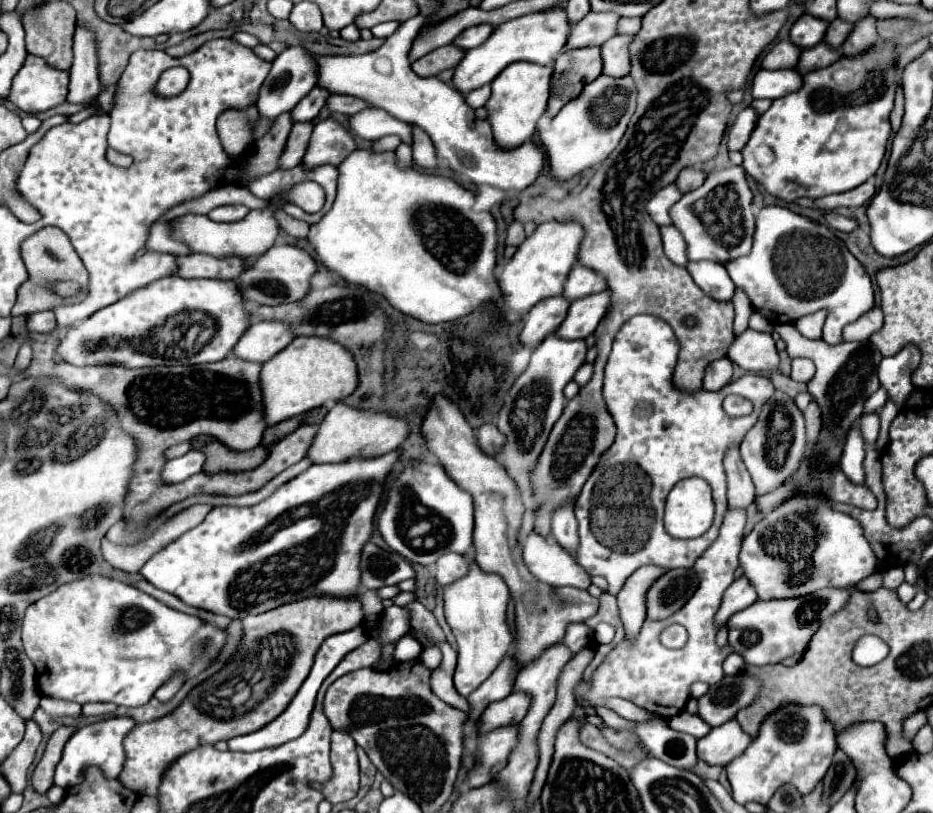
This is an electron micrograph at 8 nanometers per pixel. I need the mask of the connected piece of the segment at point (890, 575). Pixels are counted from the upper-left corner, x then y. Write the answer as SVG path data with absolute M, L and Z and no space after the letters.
M891 567L891 569L885 569L885 571L883 571L883 587L885 587L885 589L895 591L903 581L905 581L905 579L903 579L903 569Z

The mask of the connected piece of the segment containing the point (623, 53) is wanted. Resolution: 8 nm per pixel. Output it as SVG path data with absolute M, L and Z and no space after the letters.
M615 35L601 45L603 75L625 77L629 73L629 61L627 61L629 43L631 43L631 35Z

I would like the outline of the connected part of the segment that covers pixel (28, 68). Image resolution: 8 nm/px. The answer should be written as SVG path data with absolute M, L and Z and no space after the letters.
M27 53L23 67L13 77L7 101L25 113L41 113L65 103L67 93L69 71L55 69L43 57Z

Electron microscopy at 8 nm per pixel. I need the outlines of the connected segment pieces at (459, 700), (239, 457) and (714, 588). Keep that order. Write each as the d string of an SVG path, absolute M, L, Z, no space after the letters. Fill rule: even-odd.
M415 633L415 637L421 641L423 647L439 645L441 651L443 651L443 661L441 661L441 665L431 675L431 689L433 689L433 693L439 699L443 699L445 703L449 703L451 707L457 707L461 711L471 711L469 701L463 695L459 695L455 685L453 685L453 671L455 671L455 663L457 663L457 651L451 649L449 643L431 641L431 639L427 639L425 635L419 635L419 633Z
M201 435L197 439L191 441L195 451L205 453L207 461L203 465L203 473L207 475L215 475L215 473L241 473L241 471L251 471L257 465L261 465L267 457L267 449L265 447L255 447L253 451L231 451L223 445L219 445L213 437Z
M727 509L723 517L723 525L719 529L719 537L713 541L709 549L695 561L695 571L699 573L699 589L679 609L675 615L663 619L663 621L645 621L641 627L639 637L631 645L629 641L619 643L609 657L599 665L599 669L593 675L591 687L585 683L577 689L579 699L597 699L597 697L623 697L637 707L643 707L647 711L653 711L661 717L673 717L677 715L687 699L689 699L689 685L695 681L703 683L717 683L723 679L721 663L731 653L731 647L719 649L715 645L715 625L713 615L719 609L719 601L723 597L723 591L733 583L733 573L739 567L737 555L743 541L743 527L745 527L745 511L743 509ZM679 623L687 629L689 641L683 649L667 649L661 645L659 635L665 627Z

